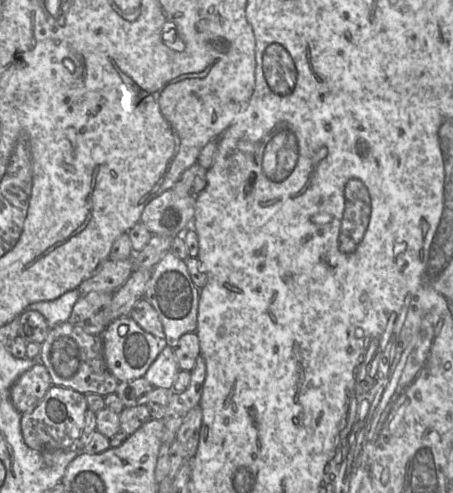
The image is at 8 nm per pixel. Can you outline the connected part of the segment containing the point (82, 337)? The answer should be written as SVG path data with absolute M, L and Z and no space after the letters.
M69 321L49 329L41 345L39 361L46 367L52 385L71 388L86 394L106 396L115 393L119 380L108 369L103 351L101 335L87 333Z

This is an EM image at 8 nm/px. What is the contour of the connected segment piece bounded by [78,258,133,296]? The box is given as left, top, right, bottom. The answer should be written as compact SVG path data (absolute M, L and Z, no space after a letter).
M132 258L113 261L107 259L78 287L80 296L89 292L115 292L133 272Z

